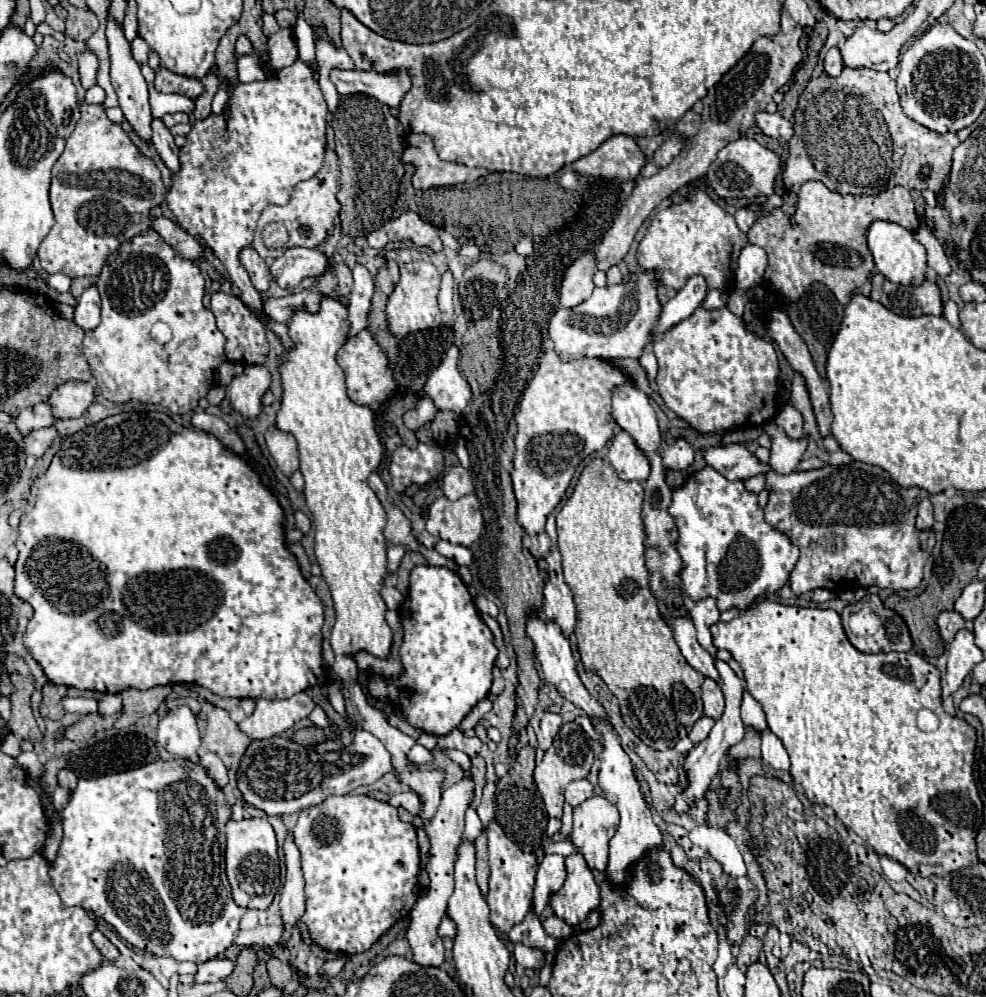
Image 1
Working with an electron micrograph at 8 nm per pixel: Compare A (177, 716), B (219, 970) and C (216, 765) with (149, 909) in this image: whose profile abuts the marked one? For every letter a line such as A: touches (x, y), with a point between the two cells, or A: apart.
A: touches (184, 759)
B: touches (210, 959)
C: touches (209, 776)

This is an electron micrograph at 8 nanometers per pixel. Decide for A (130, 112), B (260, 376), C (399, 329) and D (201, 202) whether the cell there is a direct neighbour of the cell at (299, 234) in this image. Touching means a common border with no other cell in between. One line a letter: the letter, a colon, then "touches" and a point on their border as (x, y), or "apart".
A: apart
B: apart
C: apart
D: touches (290, 196)

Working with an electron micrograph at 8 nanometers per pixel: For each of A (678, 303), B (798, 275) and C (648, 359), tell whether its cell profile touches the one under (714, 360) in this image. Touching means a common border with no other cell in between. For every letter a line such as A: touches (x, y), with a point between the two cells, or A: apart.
A: touches (678, 323)
B: apart
C: touches (657, 362)

